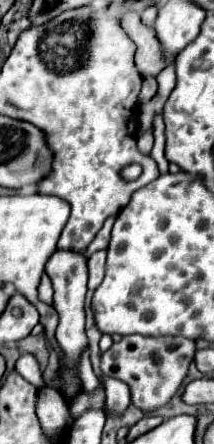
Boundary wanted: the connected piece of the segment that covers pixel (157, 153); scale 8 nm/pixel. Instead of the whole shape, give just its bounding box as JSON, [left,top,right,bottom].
[150,116,168,174]

